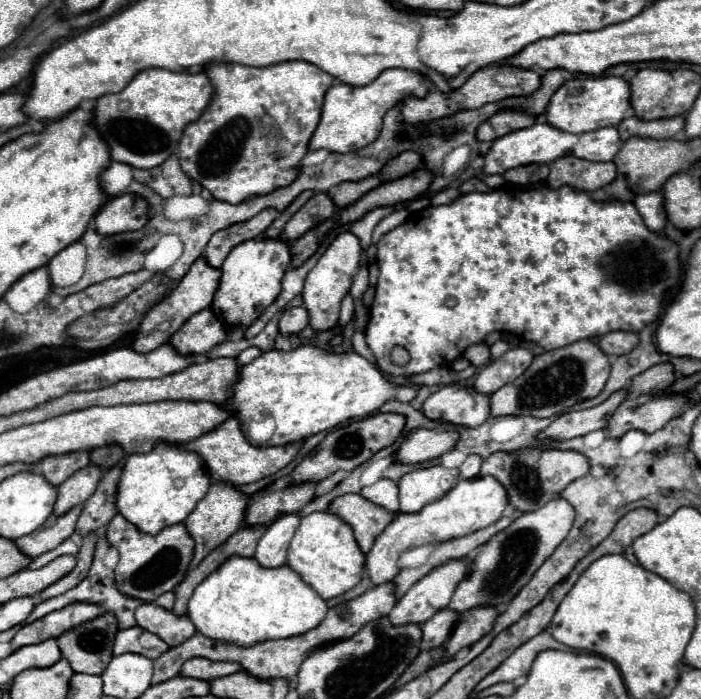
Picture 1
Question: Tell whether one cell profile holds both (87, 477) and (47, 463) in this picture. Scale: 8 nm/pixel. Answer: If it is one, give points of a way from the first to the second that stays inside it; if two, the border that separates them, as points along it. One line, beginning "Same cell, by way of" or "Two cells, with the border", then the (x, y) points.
Two cells, with the border (58, 487), (69, 476), (78, 472), (81, 468), (86, 468), (90, 463)

